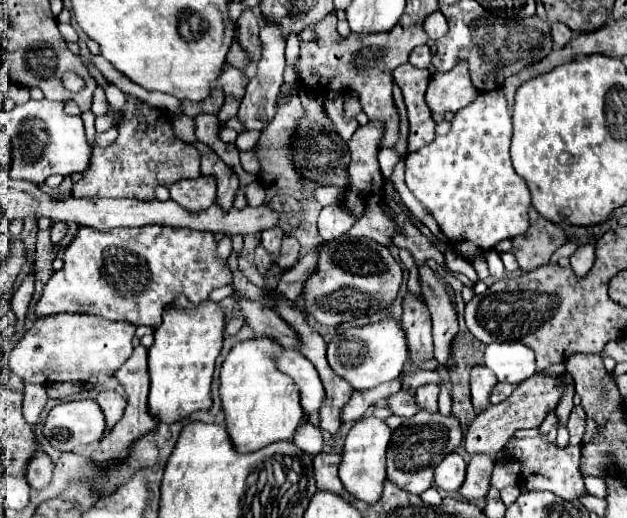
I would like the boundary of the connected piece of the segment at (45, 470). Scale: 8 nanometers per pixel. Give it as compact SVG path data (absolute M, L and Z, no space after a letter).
M37 450L33 454L33 458L29 460L29 466L27 466L27 474L25 474L27 482L31 484L33 490L41 490L41 488L49 486L51 474L53 474L53 462L51 462L51 458L45 452Z

